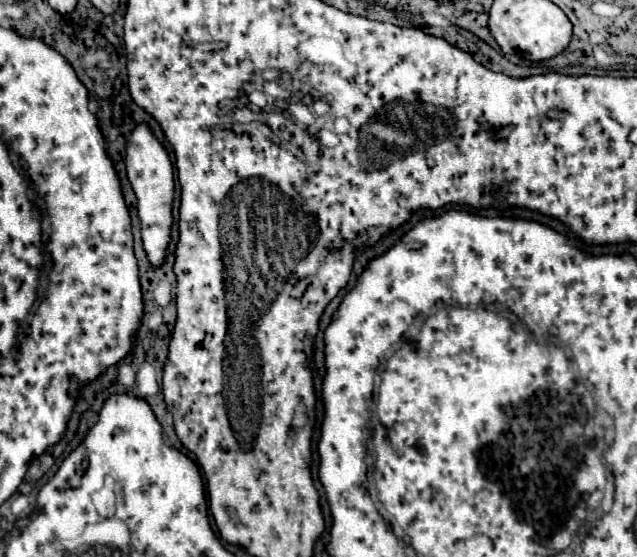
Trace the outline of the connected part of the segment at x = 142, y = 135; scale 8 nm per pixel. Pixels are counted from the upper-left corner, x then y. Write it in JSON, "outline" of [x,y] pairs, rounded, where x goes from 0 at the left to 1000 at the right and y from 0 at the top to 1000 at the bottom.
{"outline":[[[217,223],[198,255],[198,316],[214,348],[214,377],[223,409],[223,434],[229,460],[242,481],[251,481],[264,456],[264,438],[270,431],[270,370],[273,370],[273,302],[267,280],[254,255],[239,241],[232,223]]]}

